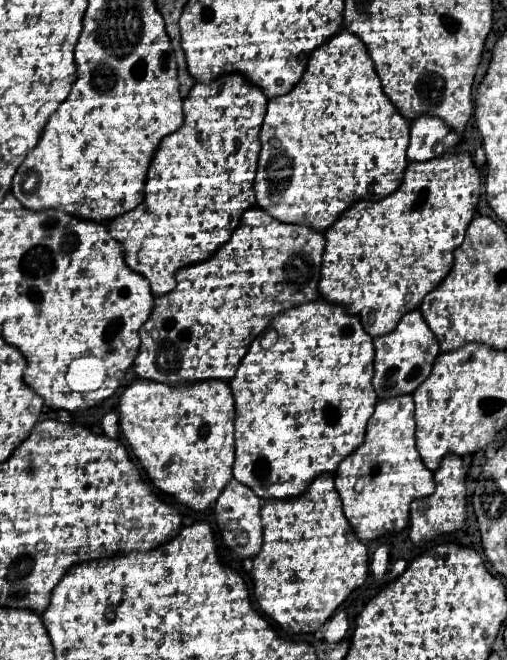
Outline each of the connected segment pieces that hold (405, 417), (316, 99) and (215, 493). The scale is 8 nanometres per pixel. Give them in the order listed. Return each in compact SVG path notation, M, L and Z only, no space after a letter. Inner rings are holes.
M409 393L379 399L375 413L371 415L365 431L365 441L343 459L335 471L335 489L343 501L343 513L349 519L359 539L373 541L393 531L403 531L409 523L409 503L417 497L427 497L435 489L433 473L423 465L415 447L415 421L413 421L413 397Z
M343 27L337 35L333 35L329 41L325 41L321 47L317 47L311 53L301 81L287 95L279 95L279 97L269 99L267 115L265 115L263 125L261 125L259 141L261 141L261 153L259 153L259 167L257 167L257 177L255 177L257 205L283 223L299 223L299 225L315 227L317 231L325 231L339 217L339 213L345 211L351 203L355 203L363 197L365 199L381 199L383 195L389 195L391 191L395 191L395 187L399 187L399 183L403 179L403 171L407 167L405 151L409 145L409 121L403 115L399 115L395 105L385 95L385 91L381 87L381 79L379 79L375 65L367 53L365 43L359 37L355 37L355 33L351 33L349 29Z
M135 379L123 389L117 409L121 431L129 441L135 457L147 471L149 479L161 491L173 495L179 503L189 505L195 511L203 511L219 497L219 491L223 491L223 487L233 477L231 467L235 461L234 406L233 393L229 385L221 379L205 383L187 383L183 387L149 379Z

